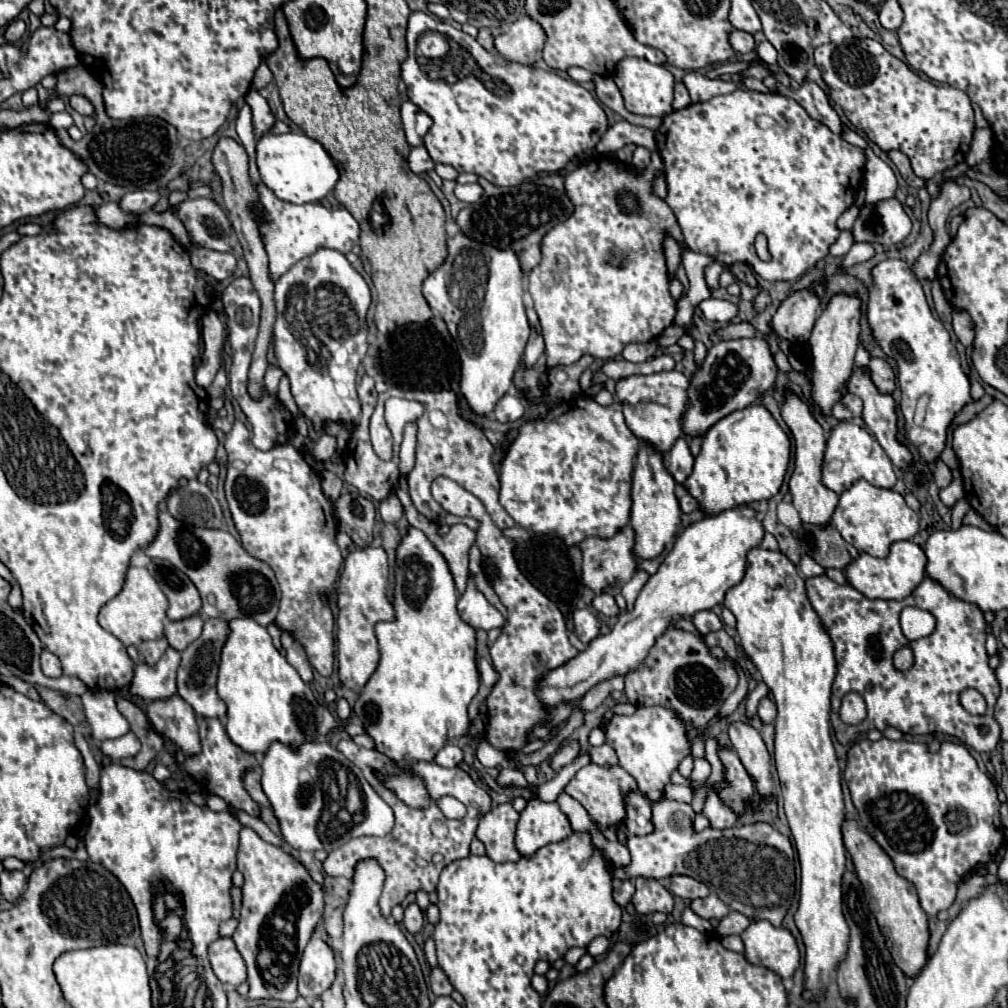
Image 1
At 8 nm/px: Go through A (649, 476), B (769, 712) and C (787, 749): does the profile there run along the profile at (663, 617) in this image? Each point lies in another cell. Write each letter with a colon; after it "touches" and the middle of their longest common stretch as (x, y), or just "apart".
A: touches (674, 538)
B: apart
C: touches (743, 575)

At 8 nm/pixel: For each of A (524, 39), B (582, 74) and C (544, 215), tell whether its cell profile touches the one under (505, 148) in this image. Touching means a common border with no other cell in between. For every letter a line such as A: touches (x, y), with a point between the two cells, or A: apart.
A: touches (513, 61)
B: touches (572, 79)
C: touches (501, 185)

